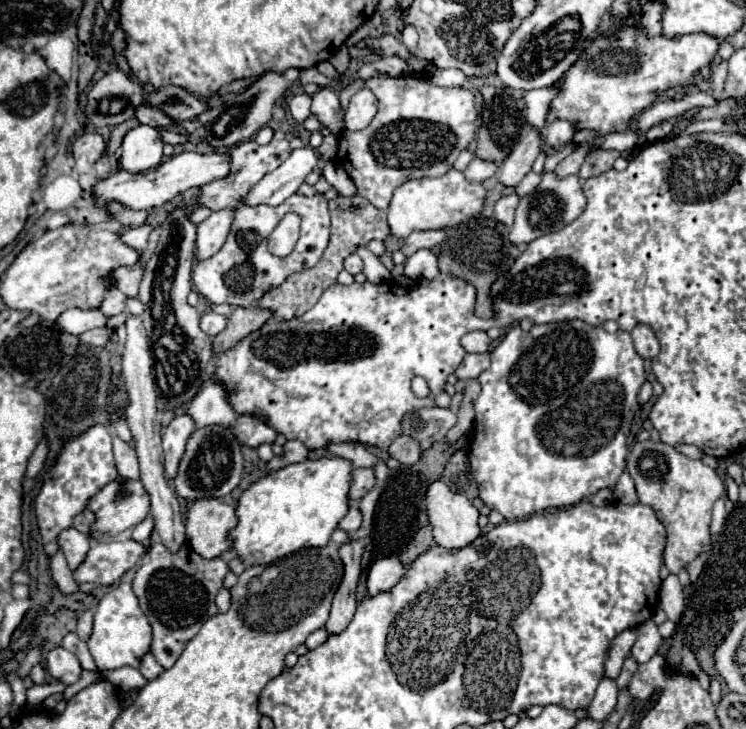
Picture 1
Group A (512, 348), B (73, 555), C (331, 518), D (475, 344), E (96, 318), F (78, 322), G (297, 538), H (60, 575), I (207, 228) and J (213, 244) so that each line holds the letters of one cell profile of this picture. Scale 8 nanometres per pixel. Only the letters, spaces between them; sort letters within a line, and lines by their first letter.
A
B
C G
D
E F
H
I J

